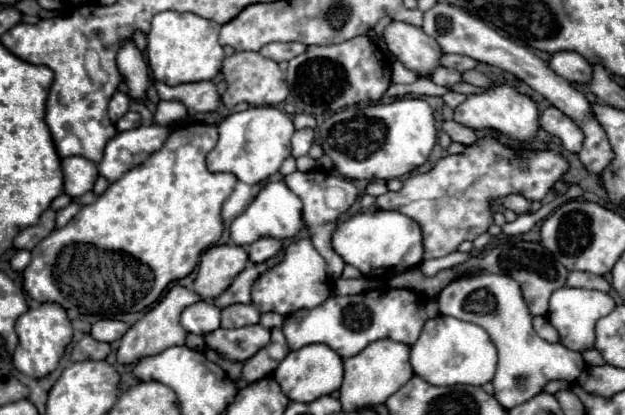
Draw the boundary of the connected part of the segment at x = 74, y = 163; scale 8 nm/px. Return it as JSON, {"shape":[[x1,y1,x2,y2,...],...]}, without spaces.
{"shape":[[67,157,61,161,63,167,63,191,75,199,83,193,93,189,93,183,97,179,97,167,83,159,83,157]]}

